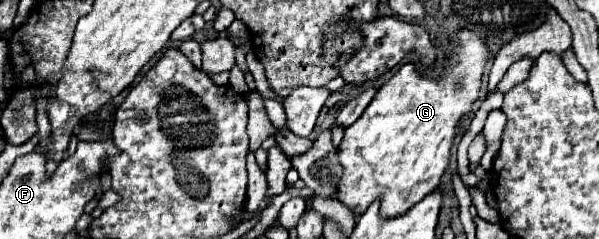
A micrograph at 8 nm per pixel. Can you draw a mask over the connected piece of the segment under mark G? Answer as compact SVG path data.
M462 30L462 32L458 32L456 40L452 42L452 54L450 54L448 60L446 60L446 70L444 70L442 78L432 80L432 78L420 76L420 74L416 72L414 64L404 64L404 66L376 92L374 100L372 100L370 106L364 110L364 114L362 114L352 126L348 126L348 128L344 130L344 138L342 138L340 152L338 152L338 158L340 158L340 164L342 164L344 172L342 172L342 178L340 178L340 182L338 182L336 198L338 198L344 206L348 206L352 212L356 212L356 214L364 214L366 208L368 208L374 200L380 200L380 202L384 202L384 212L380 212L382 218L396 218L396 216L406 214L406 212L408 212L414 204L418 204L424 196L428 196L430 192L434 192L434 190L438 188L438 184L440 184L440 176L444 174L444 170L446 170L446 166L448 166L448 162L450 162L450 148L452 148L452 142L454 142L454 136L456 136L456 126L458 126L460 118L462 118L466 112L470 112L474 100L478 98L478 92L480 92L480 78L482 78L482 72L484 72L484 66L486 66L488 56L490 56L490 50L488 50L488 46L478 38L478 34Z

